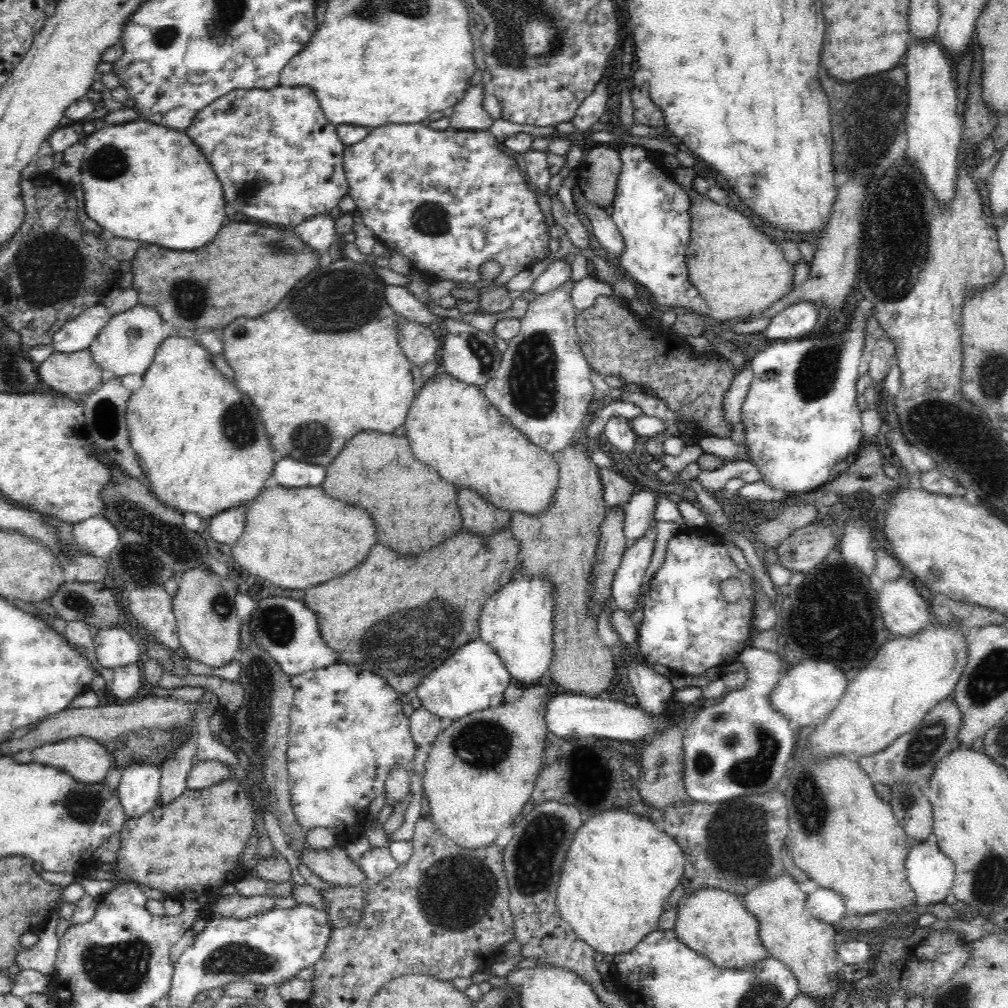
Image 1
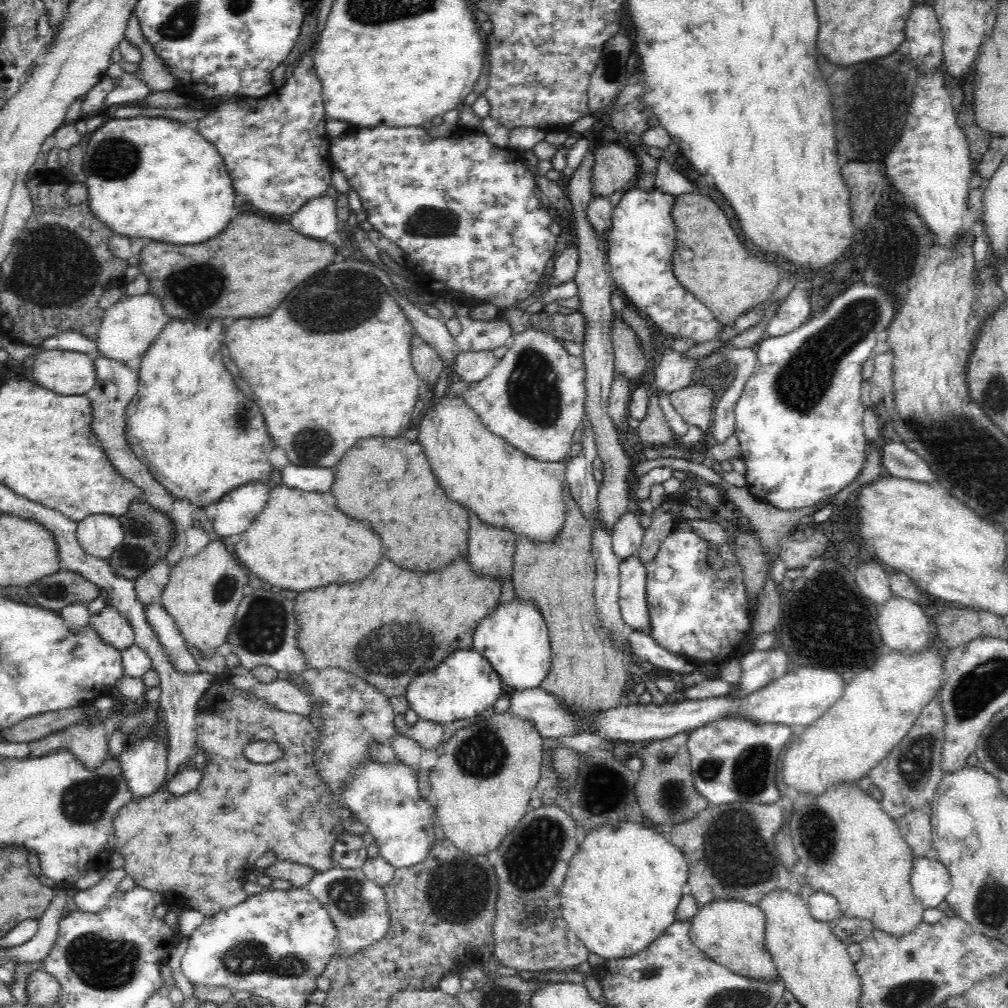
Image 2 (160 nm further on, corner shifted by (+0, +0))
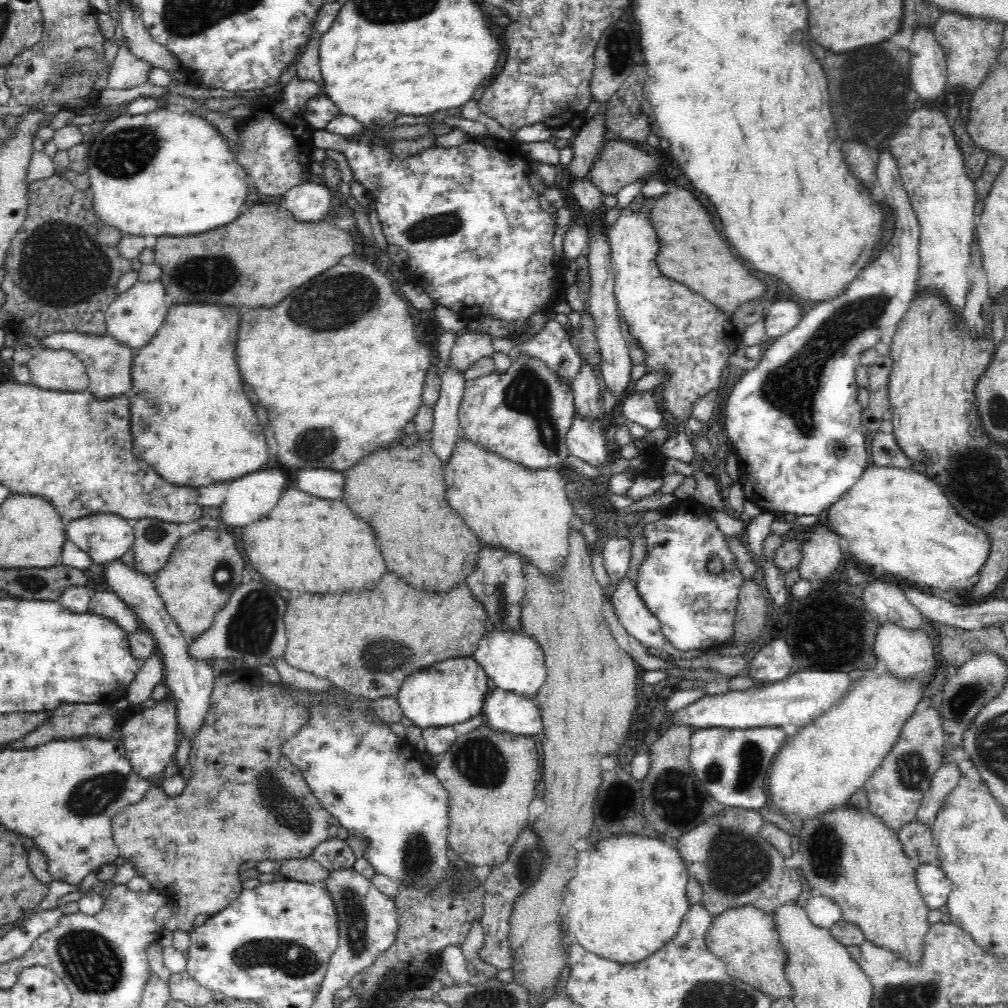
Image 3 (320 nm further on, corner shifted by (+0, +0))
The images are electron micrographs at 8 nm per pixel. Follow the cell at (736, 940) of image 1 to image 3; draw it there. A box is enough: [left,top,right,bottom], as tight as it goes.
[705,905,794,1002]

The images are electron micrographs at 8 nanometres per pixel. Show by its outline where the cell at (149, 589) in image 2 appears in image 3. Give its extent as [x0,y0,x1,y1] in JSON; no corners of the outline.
[132,518,182,579]

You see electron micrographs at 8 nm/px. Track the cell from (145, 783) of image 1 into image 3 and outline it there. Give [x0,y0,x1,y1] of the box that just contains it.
[120,696,179,783]

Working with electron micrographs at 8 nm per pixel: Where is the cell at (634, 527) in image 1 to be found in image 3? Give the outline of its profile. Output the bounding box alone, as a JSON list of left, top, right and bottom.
[603,535,631,583]

